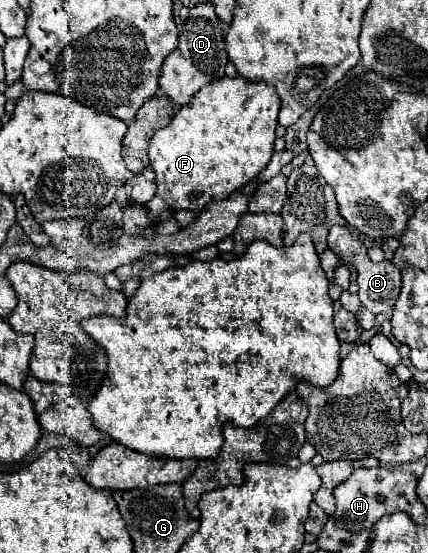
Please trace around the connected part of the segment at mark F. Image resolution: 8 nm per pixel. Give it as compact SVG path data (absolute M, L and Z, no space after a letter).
M223 77L205 85L189 105L171 119L165 129L159 129L149 143L149 165L157 175L157 195L173 209L201 211L211 201L229 197L235 189L251 183L271 161L277 129L279 97L267 83L251 83L245 77Z

